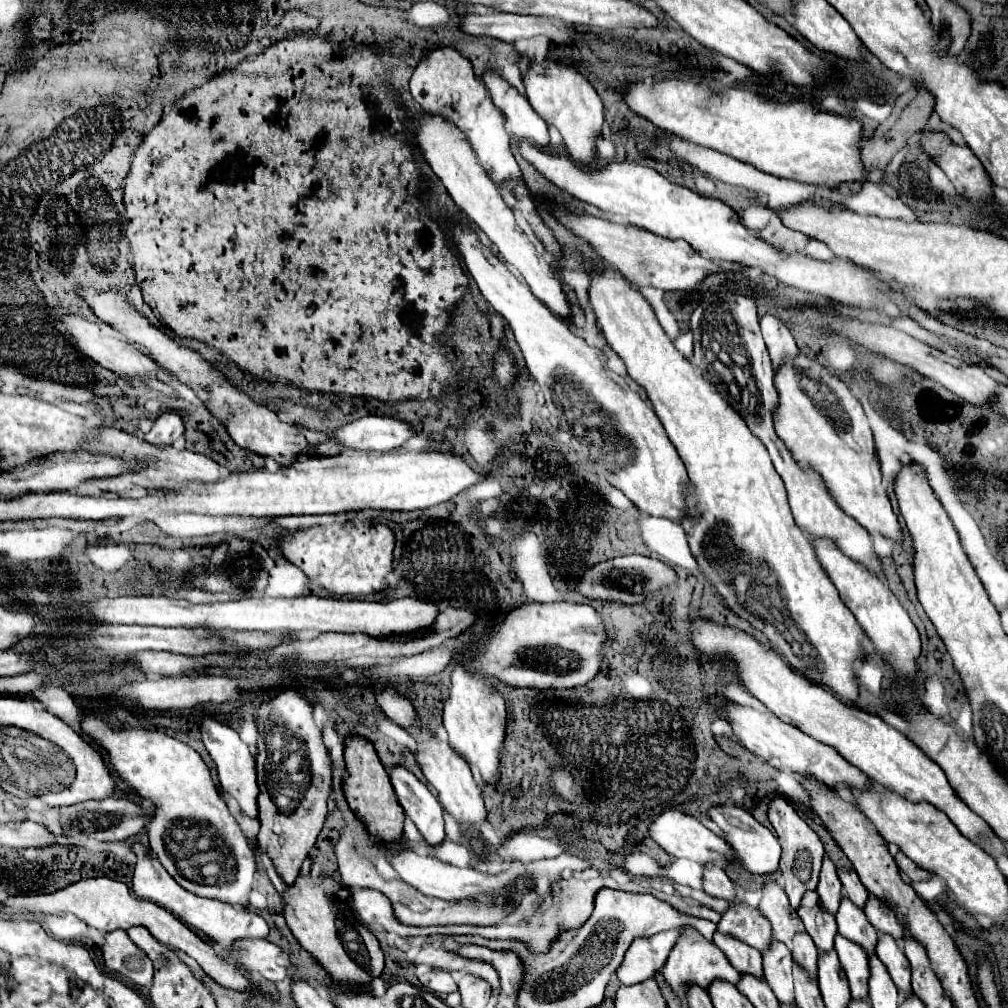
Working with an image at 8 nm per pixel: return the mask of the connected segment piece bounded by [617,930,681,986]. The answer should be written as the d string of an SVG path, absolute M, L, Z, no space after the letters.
M667 930L651 938L637 938L625 954L623 968L617 970L621 984L633 986L655 978L663 970L663 964L667 962L675 942L679 940L679 934L681 930Z

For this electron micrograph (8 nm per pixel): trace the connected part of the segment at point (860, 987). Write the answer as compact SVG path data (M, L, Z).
M839 934L835 938L835 952L839 954L841 968L847 974L853 1000L865 1000L869 996L867 984L869 984L869 976L871 976L867 954L863 954L863 950L859 950L859 946L855 946L853 942L847 942L847 938L843 938Z

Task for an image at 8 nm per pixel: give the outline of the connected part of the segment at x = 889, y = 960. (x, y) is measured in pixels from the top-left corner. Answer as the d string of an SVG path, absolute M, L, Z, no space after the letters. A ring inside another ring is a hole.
M881 936L879 938L879 954L877 954L877 958L887 966L887 972L891 976L891 980L895 982L897 990L901 994L905 994L905 996L911 996L913 994L911 968L909 968L907 956L899 948L899 944L893 938Z

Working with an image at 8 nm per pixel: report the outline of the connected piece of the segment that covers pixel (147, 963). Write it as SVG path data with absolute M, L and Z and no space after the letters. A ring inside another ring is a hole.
M125 930L107 934L103 944L103 958L109 970L127 976L135 984L149 986L153 978L153 964L147 954L143 954L143 950L139 950L131 938L127 938Z

